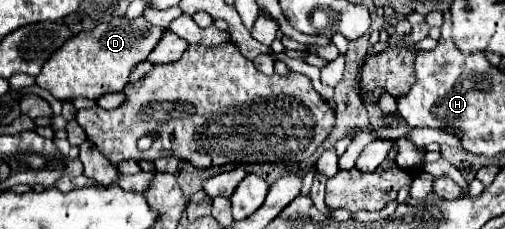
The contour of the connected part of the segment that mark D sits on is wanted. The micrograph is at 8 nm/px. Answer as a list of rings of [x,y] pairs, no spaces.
[[[117,17],[109,23],[99,23],[93,31],[83,31],[71,37],[59,51],[55,51],[55,55],[47,59],[41,73],[35,77],[37,85],[61,101],[75,97],[99,99],[105,93],[123,91],[123,87],[129,83],[129,71],[147,59],[161,35],[163,31],[151,27],[143,17],[133,21]]]

